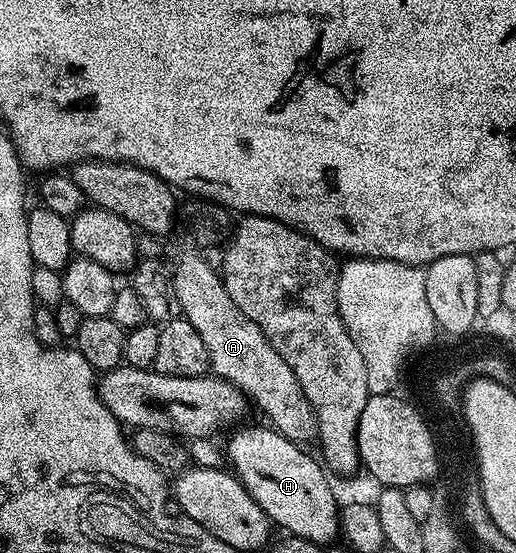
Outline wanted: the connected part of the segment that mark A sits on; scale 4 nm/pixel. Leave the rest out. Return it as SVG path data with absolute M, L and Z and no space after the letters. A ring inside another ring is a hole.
M198 251L181 253L175 264L172 265L174 289L177 293L178 304L184 319L197 330L201 342L205 344L205 350L209 353L212 373L218 378L230 382L235 388L240 389L250 403L255 405L267 416L266 420L276 431L298 444L316 437L316 416L309 400L305 398L296 375L285 362L281 354L277 353L272 343L265 338L261 328L247 315L241 313L241 308L229 297L225 290L220 273L201 256Z

